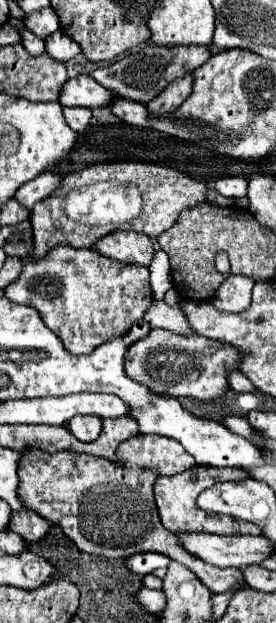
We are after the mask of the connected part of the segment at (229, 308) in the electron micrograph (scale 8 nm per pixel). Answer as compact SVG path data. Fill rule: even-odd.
M229 275L223 286L211 298L219 312L243 312L249 308L255 280L243 275Z

